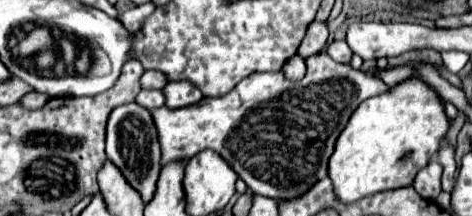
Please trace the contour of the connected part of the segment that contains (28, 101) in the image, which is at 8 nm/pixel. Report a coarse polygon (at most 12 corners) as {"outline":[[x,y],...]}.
{"outline":[[33,91],[21,99],[27,109],[39,109],[49,101],[47,95]]}

